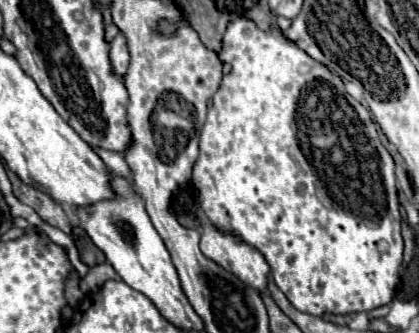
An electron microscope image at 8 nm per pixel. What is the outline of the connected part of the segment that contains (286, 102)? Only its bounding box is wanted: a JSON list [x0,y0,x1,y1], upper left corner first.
[193,19,403,315]

